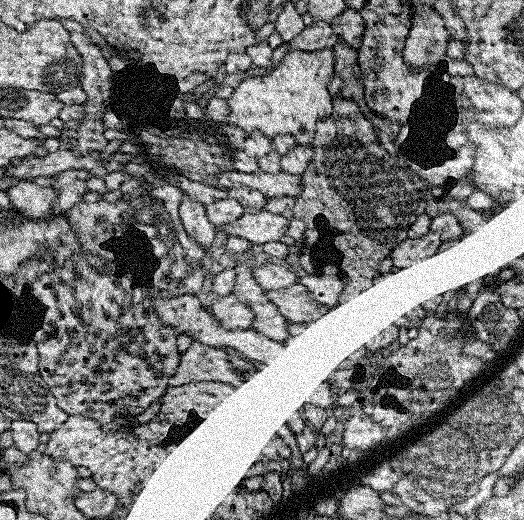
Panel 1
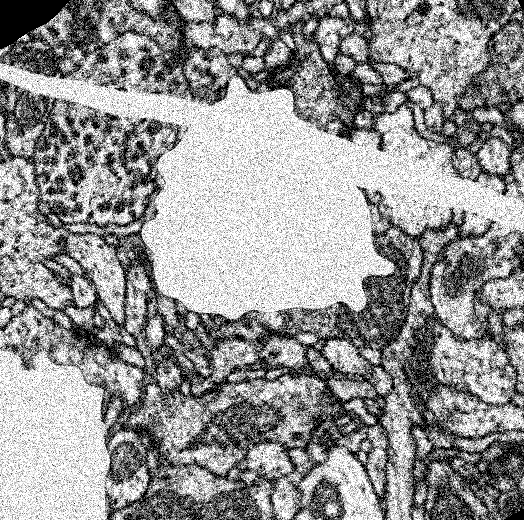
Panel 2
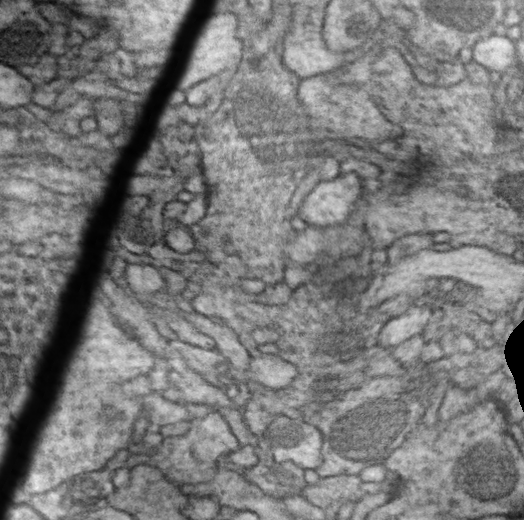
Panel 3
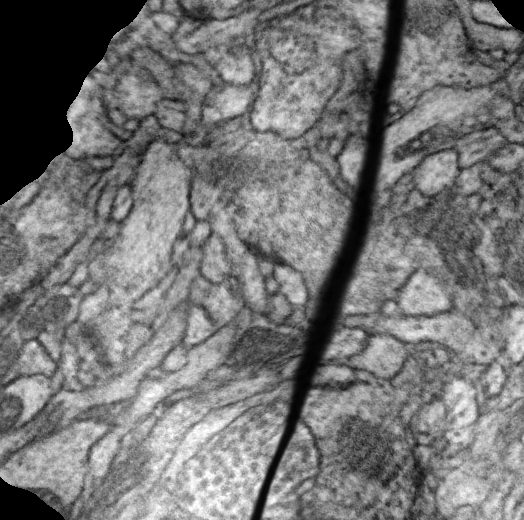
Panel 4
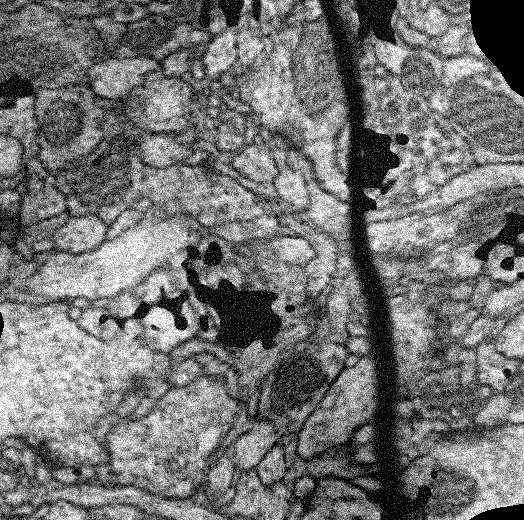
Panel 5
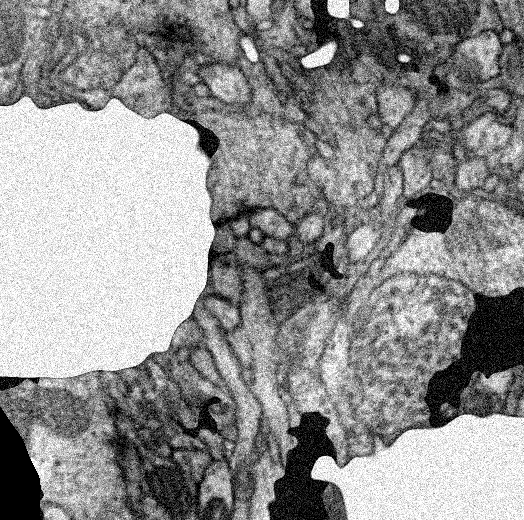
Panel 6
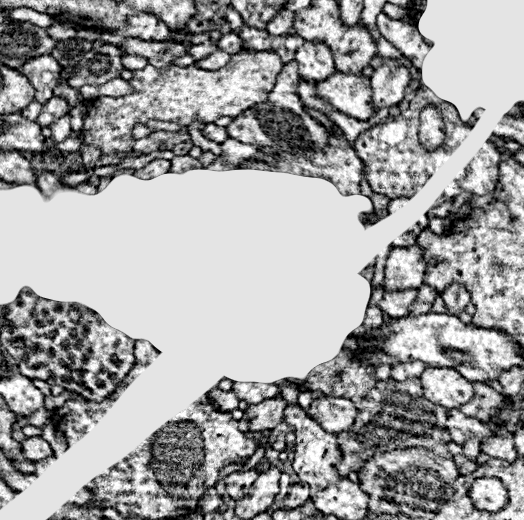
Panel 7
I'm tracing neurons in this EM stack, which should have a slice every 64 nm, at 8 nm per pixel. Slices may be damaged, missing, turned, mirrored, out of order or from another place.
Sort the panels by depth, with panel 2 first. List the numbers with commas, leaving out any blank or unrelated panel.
2, 1, 3, 6, 4, 7, 5

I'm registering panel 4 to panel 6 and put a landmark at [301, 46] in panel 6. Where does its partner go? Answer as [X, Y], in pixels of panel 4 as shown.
[392, 190]

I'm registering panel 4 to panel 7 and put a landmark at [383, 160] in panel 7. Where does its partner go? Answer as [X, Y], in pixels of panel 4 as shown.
[280, 113]

